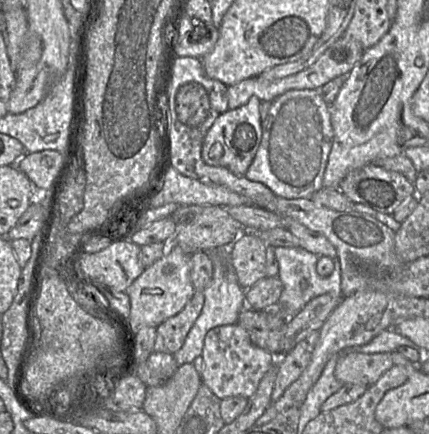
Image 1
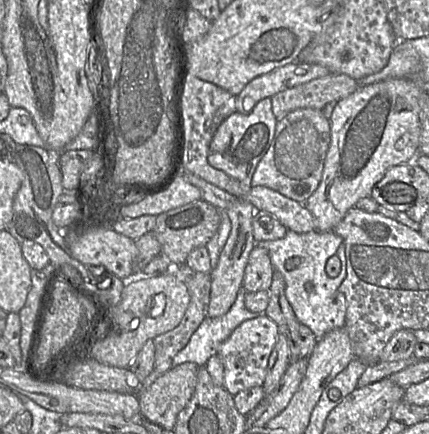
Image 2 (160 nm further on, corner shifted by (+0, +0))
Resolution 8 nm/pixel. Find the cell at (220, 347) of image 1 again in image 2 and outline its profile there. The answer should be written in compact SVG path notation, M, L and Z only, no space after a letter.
M261 313L253 319L243 321L219 345L215 355L218 355L223 363L223 387L231 395L236 395L238 392L248 388L262 386L266 376L268 360L279 333L278 325L267 315Z

